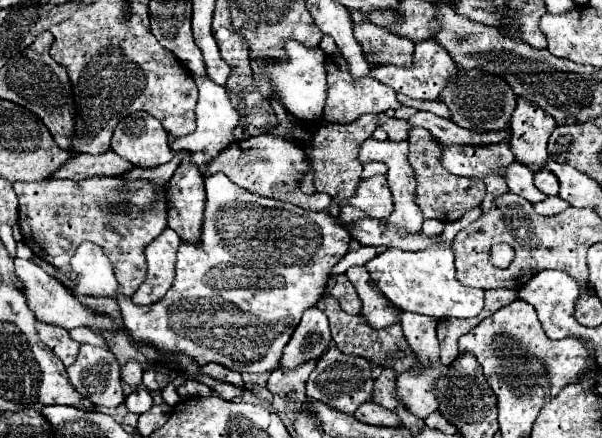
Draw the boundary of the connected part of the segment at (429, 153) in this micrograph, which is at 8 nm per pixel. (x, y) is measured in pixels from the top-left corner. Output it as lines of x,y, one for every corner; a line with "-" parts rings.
412,128
408,144
410,144
410,164
414,166
414,172
418,178
416,202
422,210
424,218
438,218
442,222
454,222
454,220
462,218
464,212
482,204
484,194
486,194
482,182
478,182
476,178
458,178
458,176
450,174
440,162
442,146
432,138
432,134
428,130

